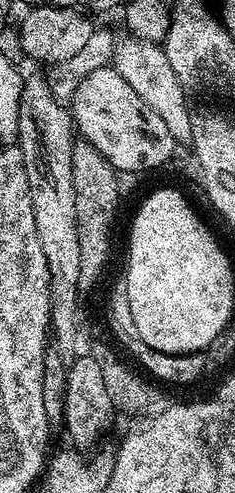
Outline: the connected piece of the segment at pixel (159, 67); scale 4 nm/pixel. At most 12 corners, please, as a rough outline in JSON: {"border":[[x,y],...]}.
{"border":[[113,43],[112,66],[188,144],[190,112],[164,46]]}

